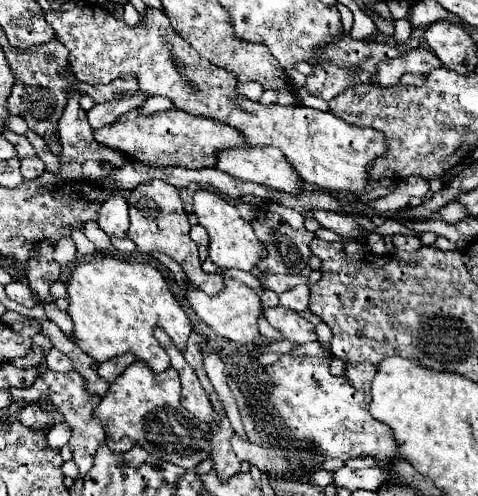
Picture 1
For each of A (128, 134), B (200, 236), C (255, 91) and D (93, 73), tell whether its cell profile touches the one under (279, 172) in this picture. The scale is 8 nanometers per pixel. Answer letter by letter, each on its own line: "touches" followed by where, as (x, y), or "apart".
A: touches (227, 149)
B: apart
C: apart
D: touches (283, 156)

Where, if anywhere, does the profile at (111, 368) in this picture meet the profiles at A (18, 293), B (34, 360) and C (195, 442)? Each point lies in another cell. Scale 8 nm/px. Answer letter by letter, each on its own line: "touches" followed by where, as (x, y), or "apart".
A: apart
B: apart
C: touches (123, 371)

